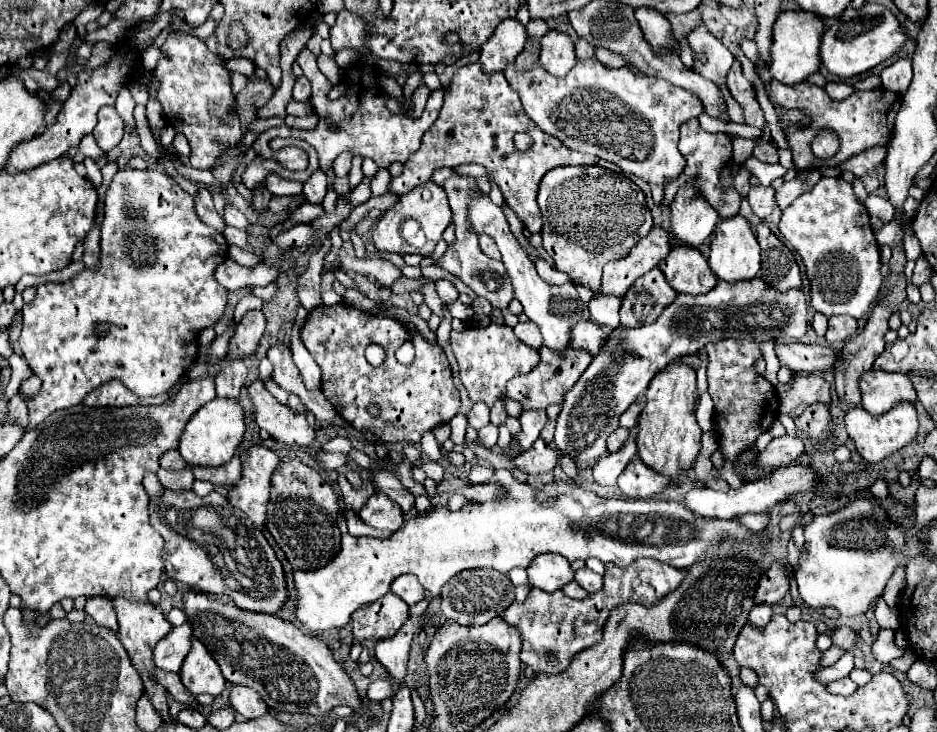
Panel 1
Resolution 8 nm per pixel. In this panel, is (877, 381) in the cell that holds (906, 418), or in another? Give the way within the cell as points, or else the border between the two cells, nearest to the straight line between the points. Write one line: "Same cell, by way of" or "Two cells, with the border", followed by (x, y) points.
Two cells, with the border (860, 406), (864, 407), (874, 416), (881, 416), (883, 413), (889, 412), (889, 409), (894, 408), (895, 405), (901, 404), (901, 401), (915, 404)

